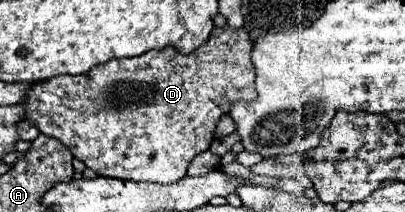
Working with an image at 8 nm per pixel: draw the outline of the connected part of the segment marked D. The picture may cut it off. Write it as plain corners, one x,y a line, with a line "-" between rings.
224,24
224,28
216,28
214,34
210,34
210,38
206,40
206,44
202,44
198,50
190,52
190,54
180,54
178,50
174,50
172,46
166,46
162,50
150,50
138,58
122,58
118,62
106,62
106,66
96,66
94,70
80,74
80,76
60,76
60,78
50,78
46,82
38,82
32,86
30,94
26,96
26,102
22,102
26,106
26,118
30,122
34,122
42,134
58,138
76,158
80,158
88,168
92,168
94,172
98,172
100,176
110,176
110,178
122,178
122,180
146,180
146,182
162,182
162,184
170,184
180,180
182,176
186,176
186,168
190,164
190,160
208,150
210,144
214,142
214,130
218,120
228,114
232,102
252,102
256,98
256,90
254,90
254,70
252,70
252,60
250,60
250,52
252,52
252,40
248,36
248,32
244,28
230,28

